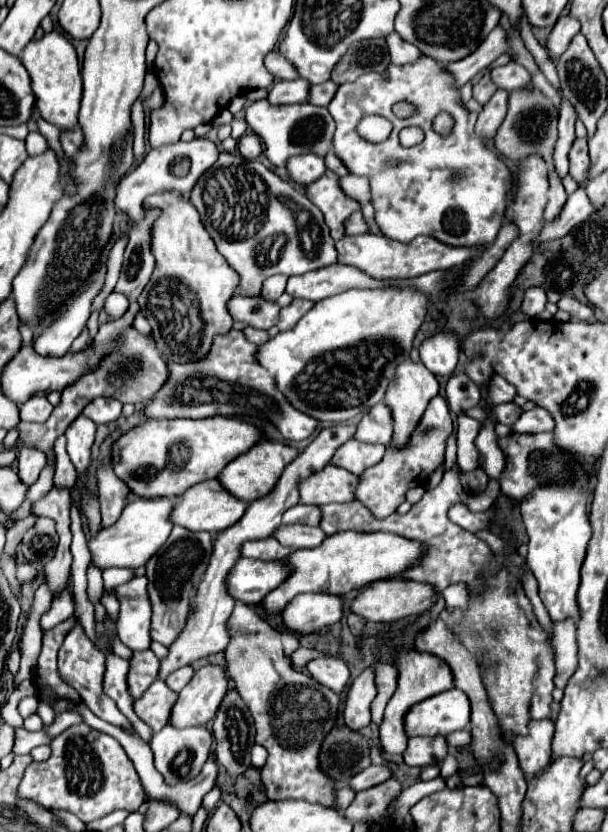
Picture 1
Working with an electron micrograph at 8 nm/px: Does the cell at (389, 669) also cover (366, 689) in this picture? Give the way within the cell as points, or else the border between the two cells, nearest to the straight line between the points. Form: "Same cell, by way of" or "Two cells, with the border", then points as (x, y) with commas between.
Two cells, with the border (371, 667), (374, 673), (374, 682), (376, 683), (377, 688), (376, 697), (374, 698), (374, 701), (371, 703), (371, 721)

